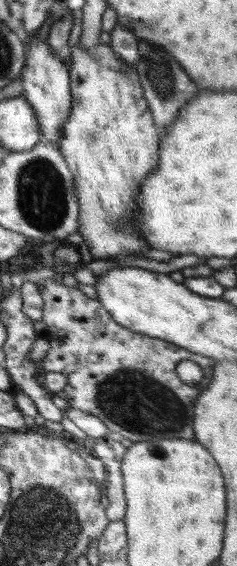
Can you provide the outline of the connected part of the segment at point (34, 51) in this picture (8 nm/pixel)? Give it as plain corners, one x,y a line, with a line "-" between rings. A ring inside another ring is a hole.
32,39
26,55
27,68
23,71
22,86
24,97
30,100
40,121
43,139
58,143
60,131
71,115
71,93
69,93
69,69
61,57
53,55
49,42

